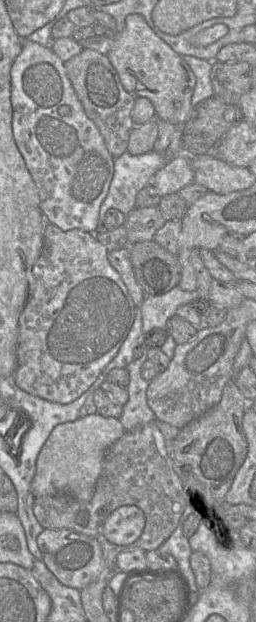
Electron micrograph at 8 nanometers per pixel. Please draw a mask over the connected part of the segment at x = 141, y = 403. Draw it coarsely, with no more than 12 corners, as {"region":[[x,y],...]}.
{"region":[[148,347],[127,367],[128,401],[119,418],[126,432],[155,420],[147,403],[149,381],[141,375]]}

